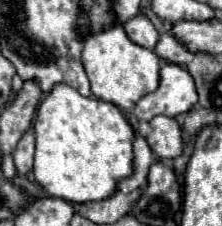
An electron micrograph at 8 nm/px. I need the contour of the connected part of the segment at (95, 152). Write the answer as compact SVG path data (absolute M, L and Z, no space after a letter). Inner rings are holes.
M59 83L37 109L35 169L37 183L51 195L71 203L103 201L117 191L117 183L133 175L135 129L123 111L107 101L83 97L71 85Z

